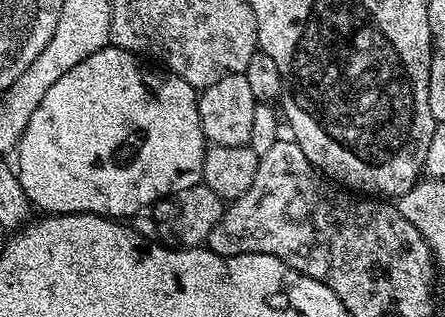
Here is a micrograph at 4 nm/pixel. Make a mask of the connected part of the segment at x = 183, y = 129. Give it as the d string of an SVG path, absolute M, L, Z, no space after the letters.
M113 44L105 46L100 52L92 52L76 68L68 68L48 92L44 92L44 100L32 112L32 120L28 120L28 128L24 128L24 136L18 141L16 155L16 173L24 192L28 196L31 207L40 209L46 214L102 214L105 218L115 220L130 220L141 215L145 206L153 204L157 198L165 194L177 195L183 190L199 185L202 181L202 169L204 168L204 156L208 145L204 132L200 128L200 112L198 111L199 91L194 89L188 80L169 72L157 74L154 70L145 70L138 63L139 59L131 54L129 50L122 50Z

